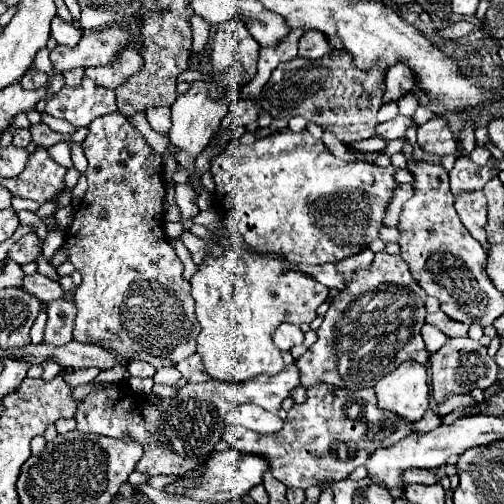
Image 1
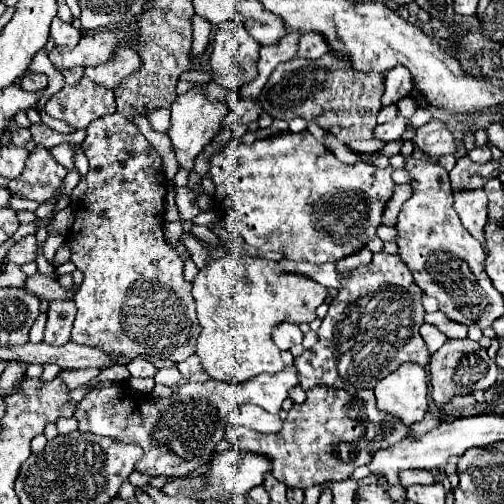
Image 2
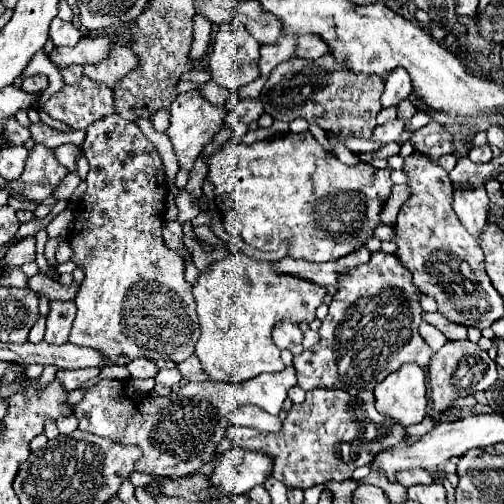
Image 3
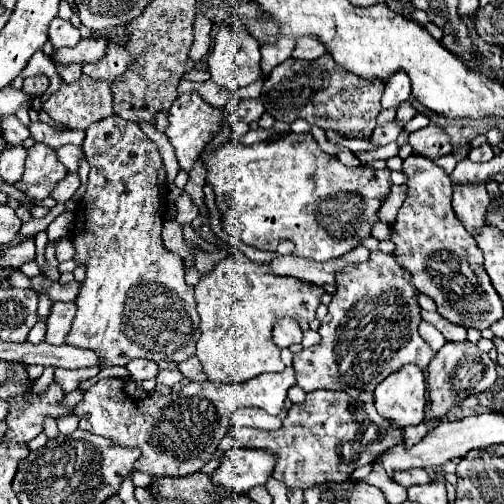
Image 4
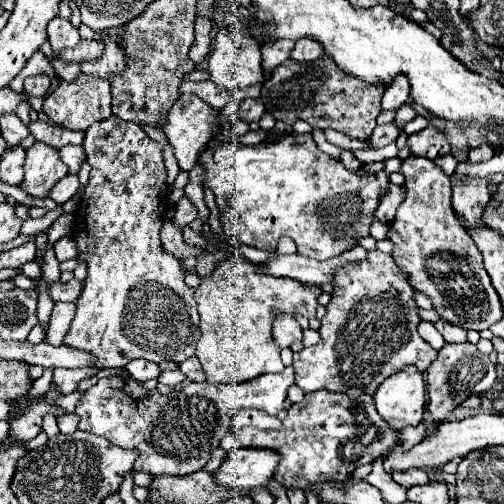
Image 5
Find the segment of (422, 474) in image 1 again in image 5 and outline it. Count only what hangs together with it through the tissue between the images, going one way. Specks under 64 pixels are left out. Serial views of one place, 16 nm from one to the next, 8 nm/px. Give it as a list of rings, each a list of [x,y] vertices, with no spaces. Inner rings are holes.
[[[408,468],[404,472],[396,470],[396,472],[392,472],[392,478],[394,478],[394,482],[398,482],[404,488],[410,488],[410,486],[416,486],[416,484],[426,484],[430,480],[428,474],[420,468]]]

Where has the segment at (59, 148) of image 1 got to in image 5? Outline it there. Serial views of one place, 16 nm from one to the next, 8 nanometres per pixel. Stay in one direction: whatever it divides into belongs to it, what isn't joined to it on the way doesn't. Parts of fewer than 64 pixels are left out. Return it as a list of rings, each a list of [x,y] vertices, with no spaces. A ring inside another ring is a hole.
[[[64,146],[58,150],[62,160],[70,166],[70,174],[78,174],[82,162],[86,162],[86,152],[82,146]]]

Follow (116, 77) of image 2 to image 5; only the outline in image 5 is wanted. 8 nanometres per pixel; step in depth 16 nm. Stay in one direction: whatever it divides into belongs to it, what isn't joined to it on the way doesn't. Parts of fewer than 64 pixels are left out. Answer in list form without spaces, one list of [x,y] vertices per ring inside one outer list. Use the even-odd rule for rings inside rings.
[[[80,24],[78,32],[84,40],[96,40],[96,42],[104,44],[104,52],[102,52],[100,60],[82,60],[80,62],[80,70],[84,74],[104,76],[104,78],[110,80],[116,72],[124,70],[124,66],[126,66],[124,50],[118,46],[118,42],[110,34],[110,30],[92,30],[92,28]]]

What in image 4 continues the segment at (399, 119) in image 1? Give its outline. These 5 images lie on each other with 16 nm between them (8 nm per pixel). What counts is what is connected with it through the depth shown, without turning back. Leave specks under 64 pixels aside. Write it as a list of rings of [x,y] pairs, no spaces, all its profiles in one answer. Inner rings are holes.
[[[394,120],[394,122],[388,122],[388,124],[384,124],[384,126],[376,126],[374,132],[372,132],[370,142],[374,142],[376,146],[386,146],[386,144],[394,142],[394,140],[400,136],[402,130],[404,130],[402,124],[396,124],[396,120]]]

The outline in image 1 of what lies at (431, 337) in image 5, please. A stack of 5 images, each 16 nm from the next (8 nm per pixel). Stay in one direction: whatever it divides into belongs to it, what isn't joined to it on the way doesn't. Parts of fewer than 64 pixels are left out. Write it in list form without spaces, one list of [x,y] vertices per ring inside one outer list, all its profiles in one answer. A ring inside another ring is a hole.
[[[424,324],[422,336],[424,336],[424,342],[426,342],[426,346],[428,346],[428,350],[430,350],[432,354],[438,352],[438,350],[442,348],[442,344],[448,340],[448,336],[444,336],[438,328],[434,328],[434,326],[430,326],[430,324]]]

